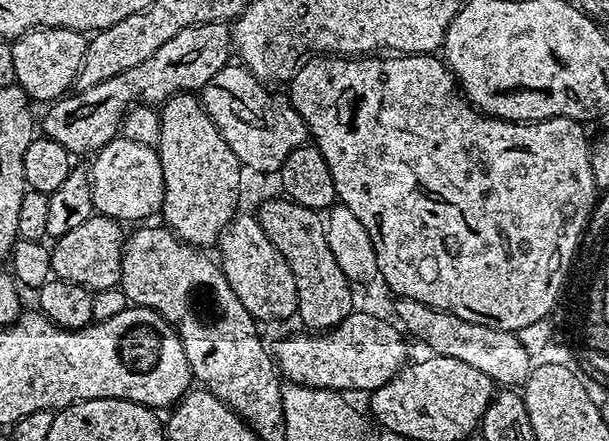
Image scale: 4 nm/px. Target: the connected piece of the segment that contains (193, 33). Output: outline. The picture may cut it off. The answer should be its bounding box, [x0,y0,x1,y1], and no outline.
[41,23,232,154]

